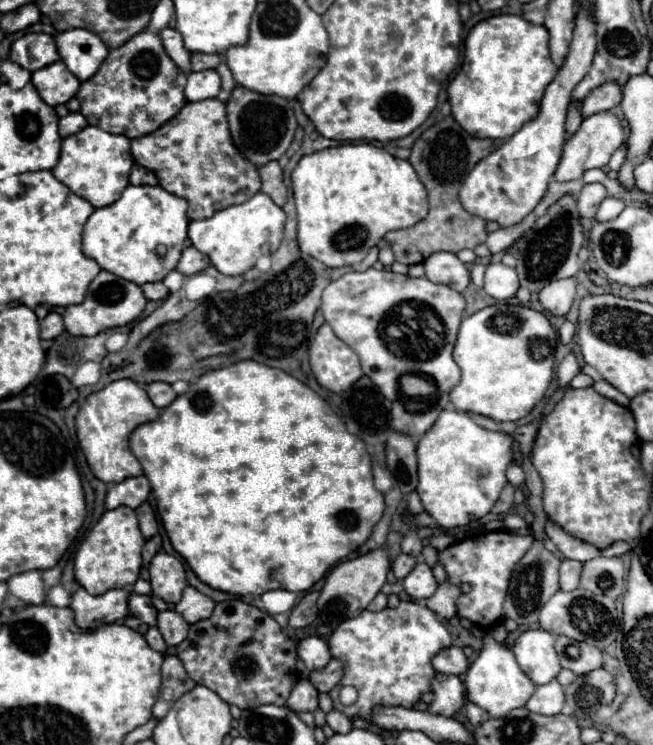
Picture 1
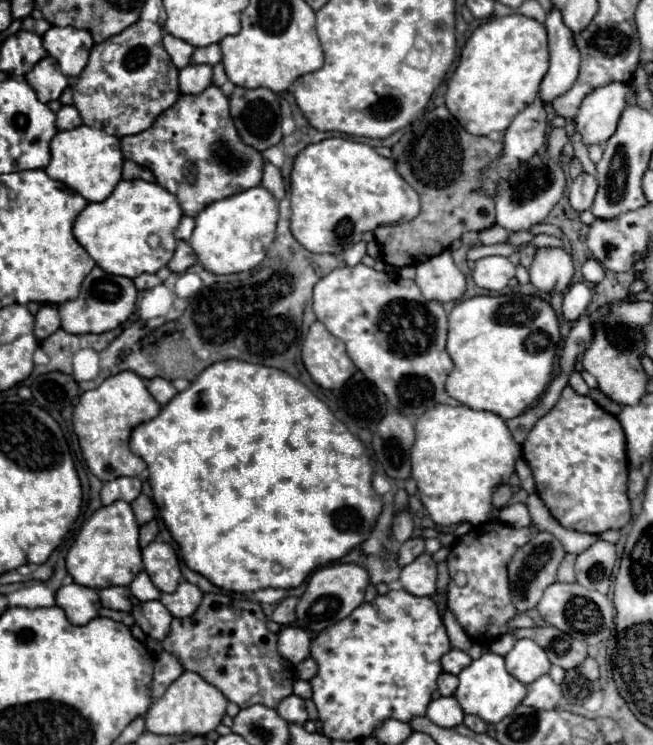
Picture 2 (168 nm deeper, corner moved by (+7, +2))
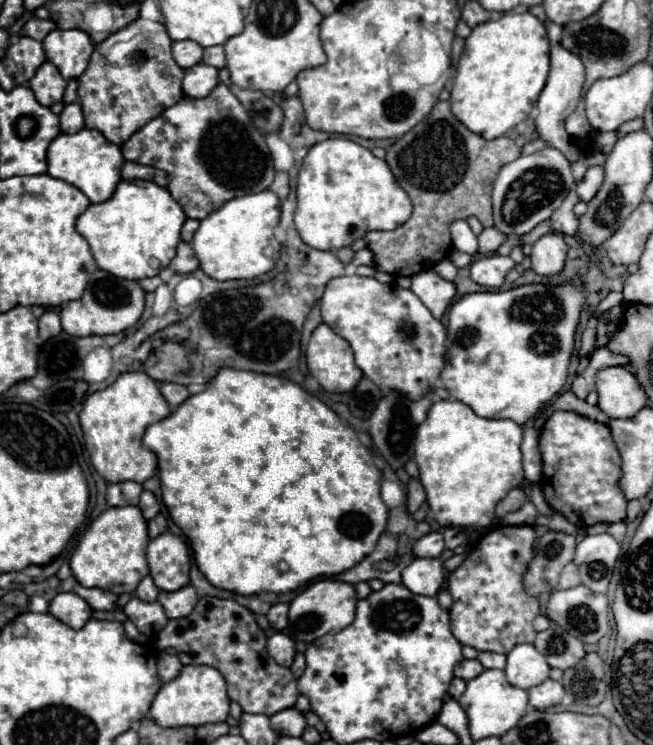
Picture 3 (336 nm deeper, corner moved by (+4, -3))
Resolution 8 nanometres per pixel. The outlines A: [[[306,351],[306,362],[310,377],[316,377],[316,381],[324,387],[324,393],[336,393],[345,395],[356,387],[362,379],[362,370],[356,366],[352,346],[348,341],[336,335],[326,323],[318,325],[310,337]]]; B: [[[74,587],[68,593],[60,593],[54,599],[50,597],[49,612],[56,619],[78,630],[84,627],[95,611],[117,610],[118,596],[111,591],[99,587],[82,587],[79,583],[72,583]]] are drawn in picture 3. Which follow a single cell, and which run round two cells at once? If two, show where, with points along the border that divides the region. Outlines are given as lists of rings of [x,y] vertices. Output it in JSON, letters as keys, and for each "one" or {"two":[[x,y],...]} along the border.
{"A":"one","B":{"two":[[70,590],[75,592],[92,610]]}}

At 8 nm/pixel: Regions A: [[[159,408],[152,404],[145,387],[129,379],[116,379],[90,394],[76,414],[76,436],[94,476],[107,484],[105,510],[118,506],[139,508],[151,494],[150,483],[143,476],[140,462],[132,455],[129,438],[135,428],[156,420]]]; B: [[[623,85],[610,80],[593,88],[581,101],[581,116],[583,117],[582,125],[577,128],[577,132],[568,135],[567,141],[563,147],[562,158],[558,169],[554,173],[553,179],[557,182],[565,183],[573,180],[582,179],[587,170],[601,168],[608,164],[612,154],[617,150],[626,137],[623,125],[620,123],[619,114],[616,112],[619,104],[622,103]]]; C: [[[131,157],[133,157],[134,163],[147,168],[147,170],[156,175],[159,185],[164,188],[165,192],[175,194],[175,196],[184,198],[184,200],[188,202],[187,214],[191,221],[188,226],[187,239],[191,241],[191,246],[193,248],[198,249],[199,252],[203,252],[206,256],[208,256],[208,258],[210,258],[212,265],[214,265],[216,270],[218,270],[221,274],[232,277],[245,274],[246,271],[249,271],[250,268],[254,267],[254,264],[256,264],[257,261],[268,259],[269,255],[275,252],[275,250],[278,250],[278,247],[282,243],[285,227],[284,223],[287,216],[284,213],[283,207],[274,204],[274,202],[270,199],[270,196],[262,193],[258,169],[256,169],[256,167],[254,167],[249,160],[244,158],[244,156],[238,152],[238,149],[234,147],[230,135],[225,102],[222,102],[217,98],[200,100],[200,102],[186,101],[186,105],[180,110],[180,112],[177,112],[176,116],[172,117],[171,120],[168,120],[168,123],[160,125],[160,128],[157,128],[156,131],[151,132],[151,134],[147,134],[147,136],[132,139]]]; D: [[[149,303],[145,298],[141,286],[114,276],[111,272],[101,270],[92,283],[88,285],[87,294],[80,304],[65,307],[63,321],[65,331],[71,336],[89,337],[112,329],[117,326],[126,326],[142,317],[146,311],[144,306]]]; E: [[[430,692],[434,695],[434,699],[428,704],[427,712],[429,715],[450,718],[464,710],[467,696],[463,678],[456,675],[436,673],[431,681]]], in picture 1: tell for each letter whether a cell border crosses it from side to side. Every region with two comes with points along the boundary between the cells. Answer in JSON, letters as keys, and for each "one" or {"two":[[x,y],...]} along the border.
{"A":{"two":[[142,475],[126,477],[121,481],[108,485]]},"B":{"two":[[615,111],[599,111],[583,119]]},"C":{"two":[[260,191],[241,203],[233,203],[221,208],[205,219],[191,221]]},"D":"one","E":"one"}

